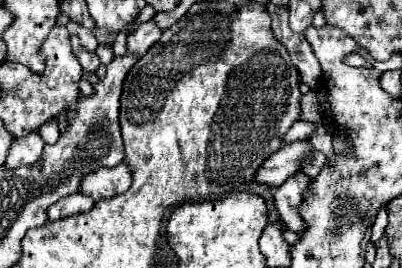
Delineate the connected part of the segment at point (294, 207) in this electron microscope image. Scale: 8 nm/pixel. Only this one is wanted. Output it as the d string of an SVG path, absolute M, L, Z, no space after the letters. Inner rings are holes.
M295 173L283 185L271 189L271 195L275 199L275 209L281 213L287 227L295 233L305 231L305 223L299 215L301 197L305 191L307 191L307 175L303 175L303 173Z

